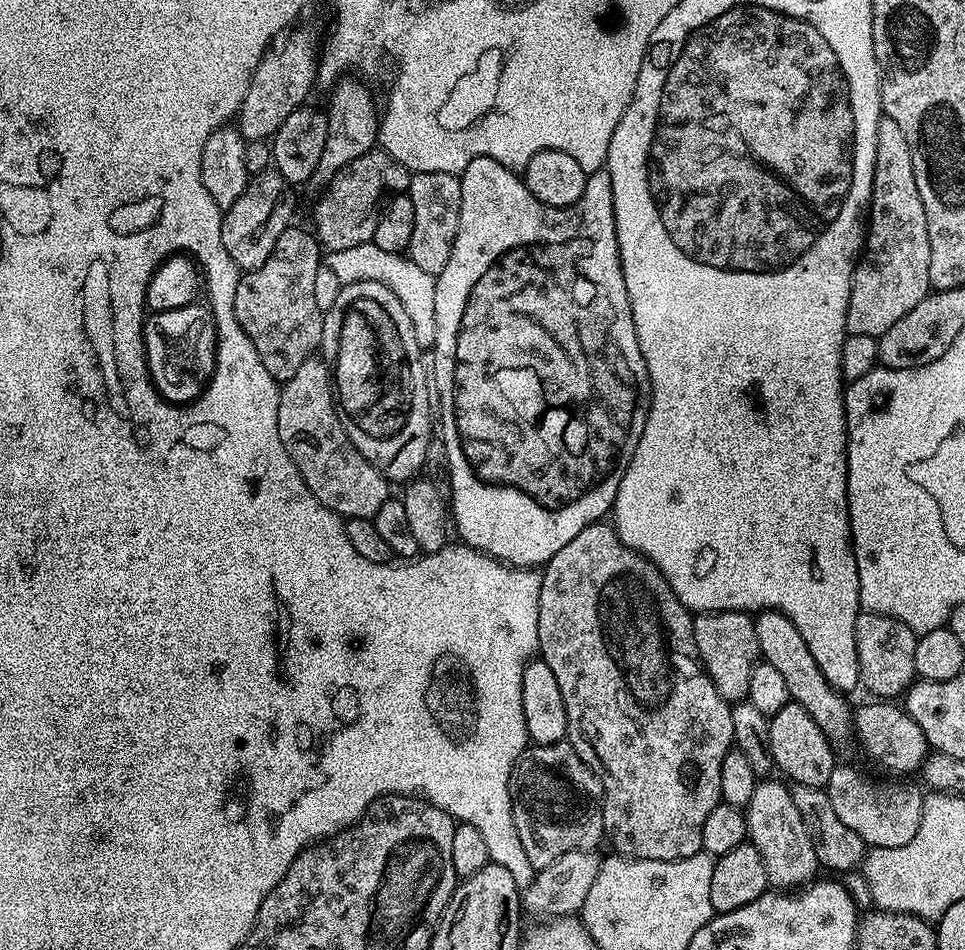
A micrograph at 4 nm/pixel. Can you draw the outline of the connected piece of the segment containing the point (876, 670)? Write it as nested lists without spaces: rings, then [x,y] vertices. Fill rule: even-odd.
[[[861,611],[856,617],[856,645],[860,684],[868,687],[876,698],[900,698],[917,679],[914,650],[917,635],[902,622],[877,612]]]

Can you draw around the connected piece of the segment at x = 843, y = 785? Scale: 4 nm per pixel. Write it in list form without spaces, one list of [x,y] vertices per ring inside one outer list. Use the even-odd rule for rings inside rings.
[[[838,766],[830,774],[826,791],[830,806],[834,806],[834,814],[838,814],[838,818],[842,818],[843,824],[850,826],[854,834],[863,838],[865,845],[873,848],[906,846],[906,842],[918,834],[924,802],[921,793],[916,793],[908,784],[875,780],[872,776],[863,776],[856,768]]]

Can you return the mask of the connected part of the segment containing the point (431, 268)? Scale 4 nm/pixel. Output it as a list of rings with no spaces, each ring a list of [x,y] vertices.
[[[417,172],[406,195],[414,202],[414,234],[406,255],[419,269],[439,274],[450,262],[450,250],[458,234],[458,214],[462,210],[460,177],[451,172]]]

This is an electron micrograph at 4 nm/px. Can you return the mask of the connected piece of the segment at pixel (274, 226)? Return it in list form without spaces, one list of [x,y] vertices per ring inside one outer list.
[[[267,170],[260,175],[253,175],[249,179],[246,190],[234,206],[230,206],[223,213],[222,246],[226,246],[226,254],[234,258],[241,273],[253,272],[274,250],[274,242],[293,223],[292,215],[296,212],[296,196],[293,185],[280,177],[279,172]]]

